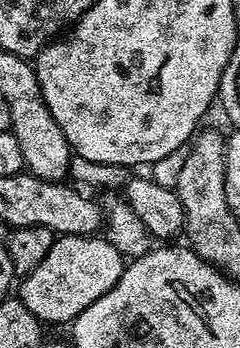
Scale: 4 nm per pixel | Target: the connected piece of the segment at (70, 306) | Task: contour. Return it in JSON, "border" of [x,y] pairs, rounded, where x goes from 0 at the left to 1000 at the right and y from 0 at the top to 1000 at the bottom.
{"border":[[[417,672],[238,675],[213,716],[196,716],[196,739],[179,739],[179,750],[163,750],[163,761],[146,761],[146,773],[83,805],[83,865],[175,931],[300,931],[321,905],[363,888],[363,876],[413,865],[429,842],[488,816],[521,779],[525,753],[496,716],[479,716],[479,704]]]}

